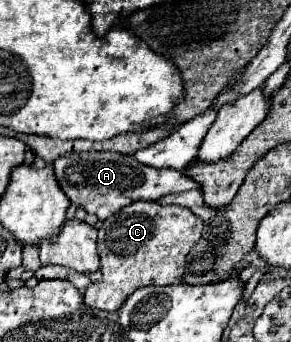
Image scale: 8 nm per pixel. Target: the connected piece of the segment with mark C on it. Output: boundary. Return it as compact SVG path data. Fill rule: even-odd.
M133 202L99 226L97 252L103 278L85 290L85 304L91 308L115 312L127 296L143 286L169 286L183 280L185 256L197 244L203 232L203 220L189 208L163 206L157 202Z

